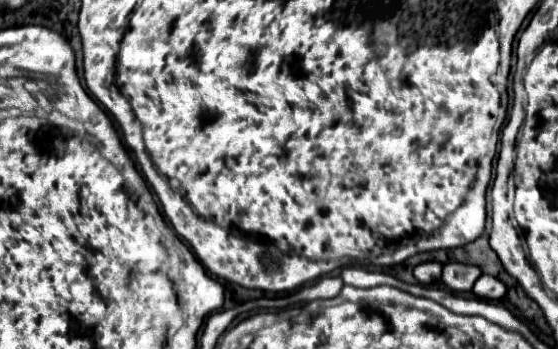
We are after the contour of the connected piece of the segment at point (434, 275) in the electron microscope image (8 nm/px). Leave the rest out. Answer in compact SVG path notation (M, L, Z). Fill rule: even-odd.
M429 261L429 263L421 263L415 267L415 277L419 283L425 283L425 285L433 285L441 279L441 269L443 265L437 263L437 261Z

